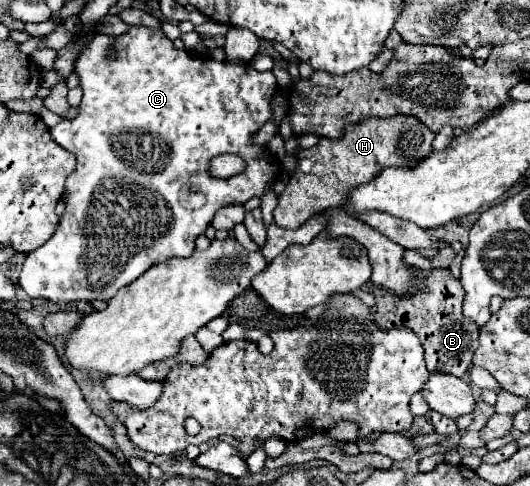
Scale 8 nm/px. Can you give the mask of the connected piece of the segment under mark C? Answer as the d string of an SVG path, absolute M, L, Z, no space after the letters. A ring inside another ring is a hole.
M132 25L124 35L120 37L108 37L102 33L94 33L92 41L84 47L84 51L80 53L78 61L76 61L76 73L80 75L80 85L84 89L84 97L80 103L80 113L74 119L62 119L56 127L50 129L52 139L62 145L64 149L68 149L70 153L76 155L76 169L72 171L72 175L66 179L66 191L64 191L64 199L66 199L66 213L60 217L60 223L56 227L56 233L38 249L30 251L26 255L26 261L22 265L20 271L20 279L18 285L26 291L26 295L30 297L42 297L54 303L72 303L72 301L94 301L94 299L104 299L108 301L110 297L114 297L114 293L132 283L134 279L138 279L148 267L166 261L166 257L188 257L194 251L194 241L198 235L202 235L206 231L206 227L210 225L214 213L220 207L226 205L244 205L250 197L254 195L262 195L264 187L270 185L274 179L277 179L281 172L281 164L276 161L274 155L270 155L266 145L254 145L250 141L250 135L256 133L268 119L270 119L270 99L276 91L276 77L272 75L272 71L256 71L252 69L252 65L242 63L230 63L230 61L214 61L212 57L198 57L192 51L180 51L172 45L172 41L160 31L160 29L146 29L142 25ZM114 45L118 55L114 61L106 61L106 49ZM226 153L234 153L246 159L248 167L244 173L234 175L230 179L218 179L210 175L210 161L218 155L226 155Z

